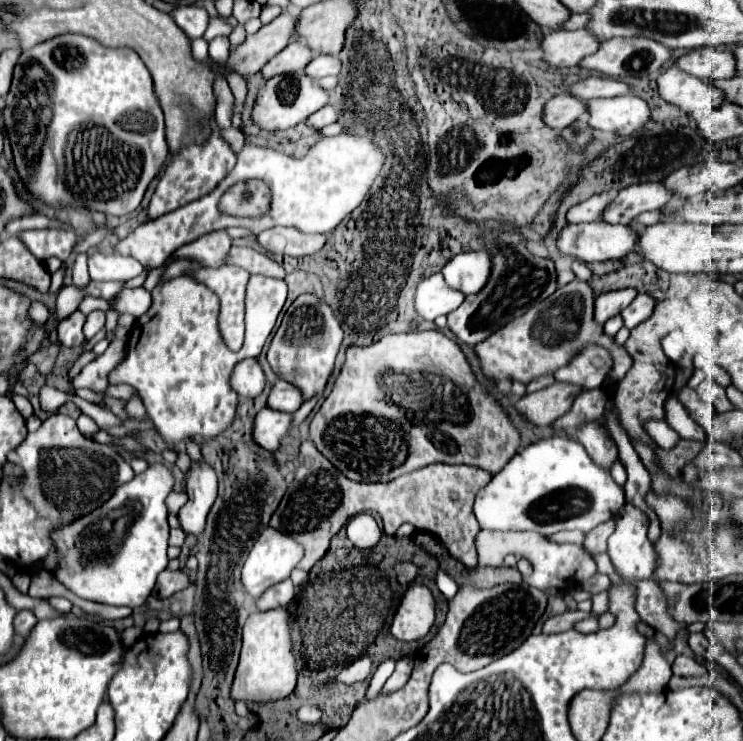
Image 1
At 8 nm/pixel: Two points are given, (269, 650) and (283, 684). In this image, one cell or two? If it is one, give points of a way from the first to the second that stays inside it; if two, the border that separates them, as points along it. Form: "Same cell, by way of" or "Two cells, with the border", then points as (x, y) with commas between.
Same cell, by way of (279, 667)

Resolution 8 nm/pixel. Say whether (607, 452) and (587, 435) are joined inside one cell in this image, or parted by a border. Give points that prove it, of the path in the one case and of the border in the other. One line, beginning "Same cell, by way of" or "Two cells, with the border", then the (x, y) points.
Same cell, by way of (598, 445)

